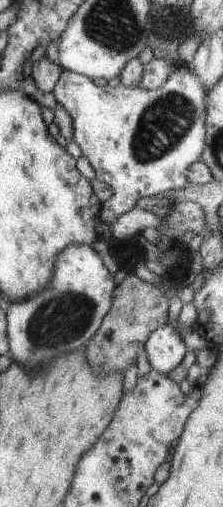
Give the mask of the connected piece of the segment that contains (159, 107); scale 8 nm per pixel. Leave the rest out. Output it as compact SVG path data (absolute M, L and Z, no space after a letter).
M177 63L169 76L154 89L126 87L121 83L114 88L96 86L86 76L62 70L52 94L71 117L73 141L94 169L95 179L104 182L112 192L112 197L99 206L98 220L101 222L109 226L118 216L134 208L140 198L157 197L188 183L188 166L200 159L205 148L207 96L192 67Z

